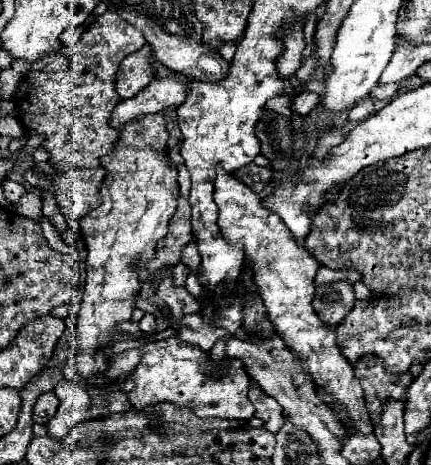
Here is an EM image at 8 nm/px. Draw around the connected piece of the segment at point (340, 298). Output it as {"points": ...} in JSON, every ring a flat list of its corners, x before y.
{"points":[[340,280,340,282,318,286,312,304,316,306,320,318,328,322,332,328,336,328,344,320,344,316,354,308,354,302,356,296,352,284]]}

